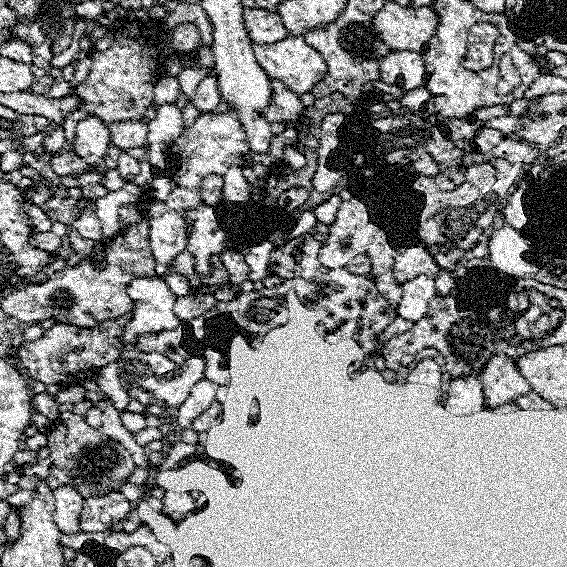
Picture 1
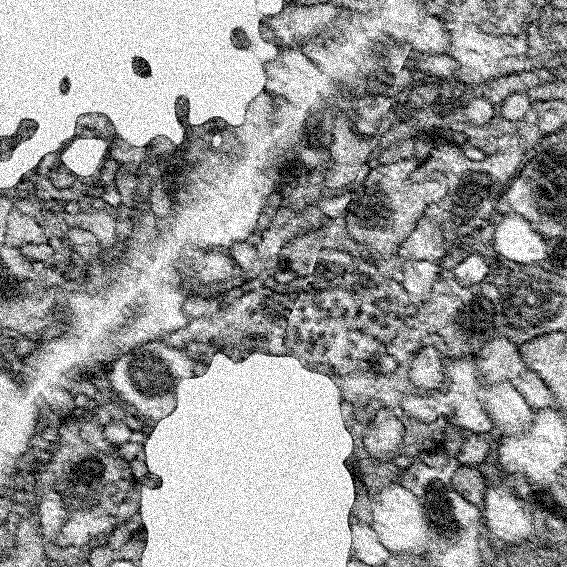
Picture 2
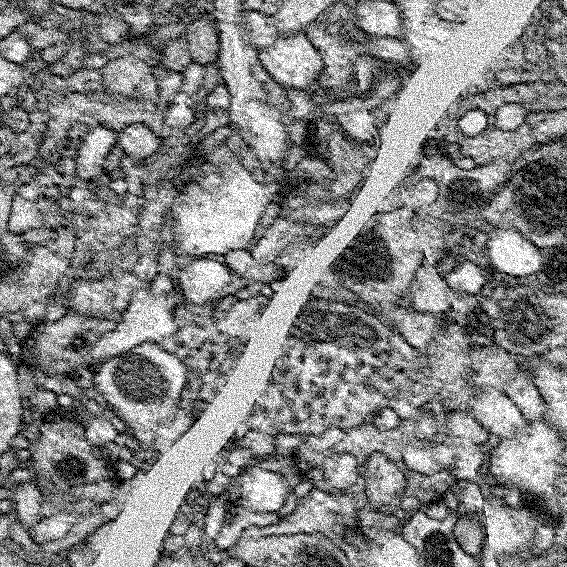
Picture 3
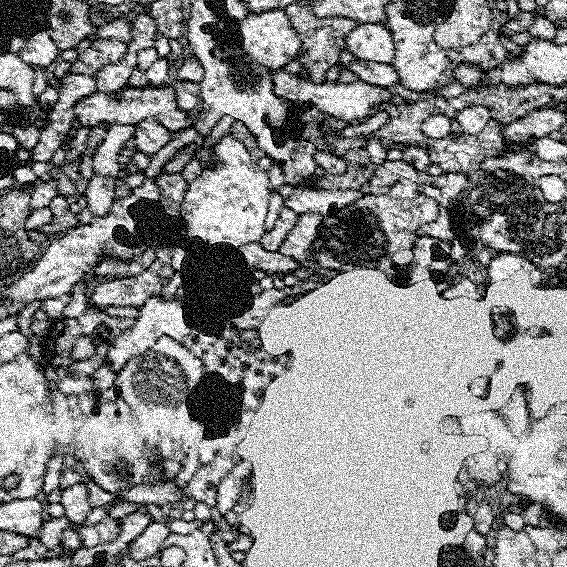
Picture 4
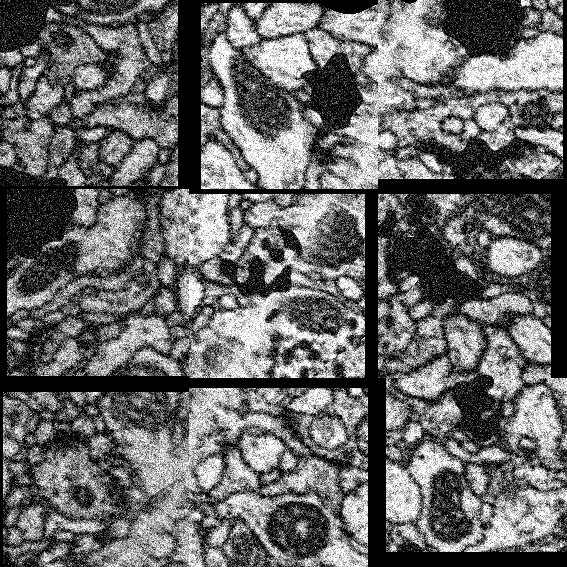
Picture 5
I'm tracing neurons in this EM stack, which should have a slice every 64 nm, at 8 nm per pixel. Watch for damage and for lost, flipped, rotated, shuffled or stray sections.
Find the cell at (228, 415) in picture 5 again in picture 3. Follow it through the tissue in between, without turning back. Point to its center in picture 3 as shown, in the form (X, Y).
(262, 445)

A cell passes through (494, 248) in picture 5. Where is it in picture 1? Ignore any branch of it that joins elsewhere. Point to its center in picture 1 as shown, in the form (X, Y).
(510, 253)

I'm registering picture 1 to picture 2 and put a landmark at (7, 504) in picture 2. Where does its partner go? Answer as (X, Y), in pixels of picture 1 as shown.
(21, 490)

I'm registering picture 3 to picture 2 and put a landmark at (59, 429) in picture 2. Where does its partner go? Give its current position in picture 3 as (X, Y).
(40, 428)

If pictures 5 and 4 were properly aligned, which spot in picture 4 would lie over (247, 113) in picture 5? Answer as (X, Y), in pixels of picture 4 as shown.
(226, 86)

